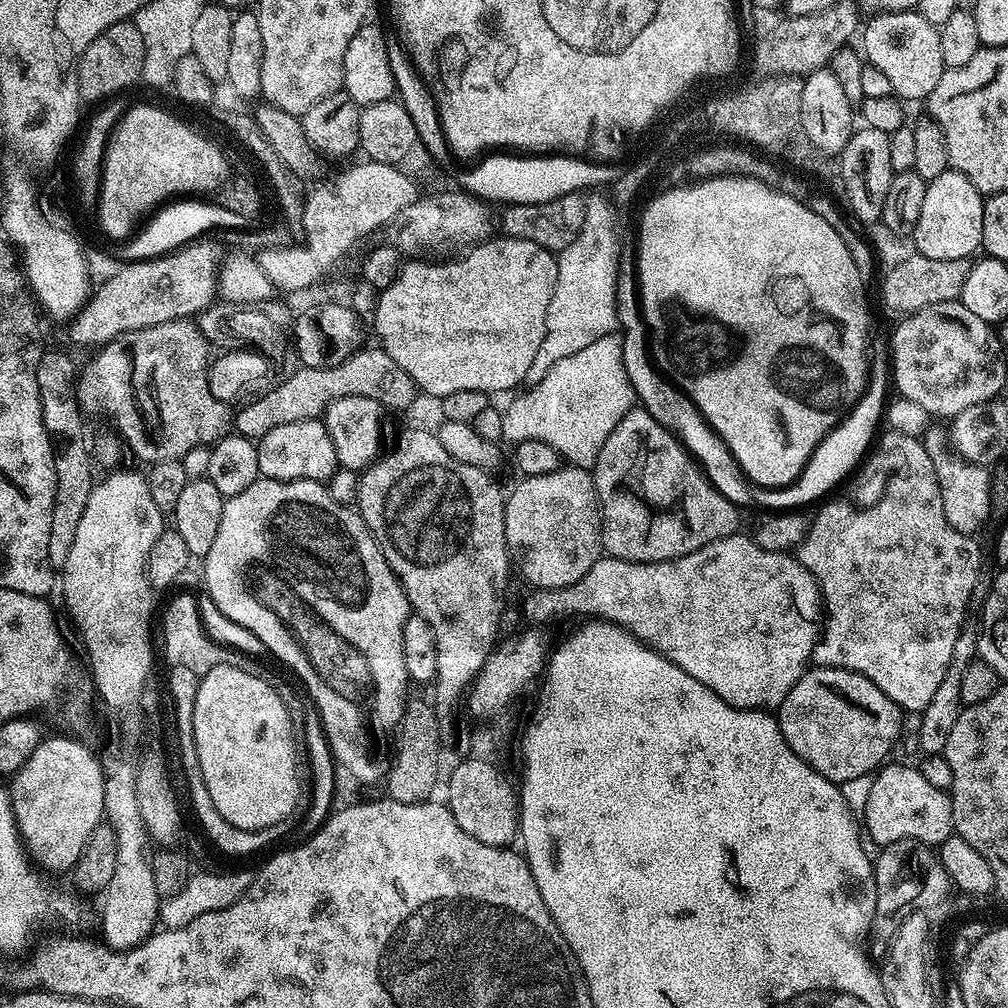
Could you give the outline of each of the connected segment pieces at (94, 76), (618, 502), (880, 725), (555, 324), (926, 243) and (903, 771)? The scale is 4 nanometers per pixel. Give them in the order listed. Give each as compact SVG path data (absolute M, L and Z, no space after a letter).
M123 20L94 38L77 64L78 88L85 102L102 102L124 92L145 73L145 42L135 21Z
M640 406L614 426L591 474L596 483L596 497L600 499L600 543L609 556L635 560L638 564L657 564L696 552L715 540L737 535L740 516L735 506L711 484L712 480L680 440Z
M819 666L805 670L778 709L782 738L786 738L790 750L794 750L802 762L818 770L822 778L833 780L838 785L850 782L850 778L872 776L891 757L888 755L892 752L892 743L900 732L900 716L901 708L886 698L886 694L882 694L882 690L878 690L870 678L850 670Z
M607 195L592 196L585 199L585 221L582 222L581 233L570 243L564 252L559 253L558 282L554 286L554 298L550 298L550 306L546 310L546 334L542 338L542 346L538 346L538 355L534 358L528 371L529 385L542 382L554 366L554 362L562 362L562 358L570 358L570 354L578 354L590 342L598 342L598 338L613 335L617 331L616 319L616 271L619 266L622 236L616 233L617 209Z
M949 170L928 181L926 198L922 198L922 214L918 214L916 228L910 233L911 239L916 239L915 251L926 258L943 260L975 257L981 251L984 201L974 182L961 172Z
M885 763L872 776L870 798L866 798L866 810L862 814L867 839L881 846L897 844L900 840L914 840L929 846L943 844L954 832L951 795L938 790L938 786L930 786L919 767L892 763Z

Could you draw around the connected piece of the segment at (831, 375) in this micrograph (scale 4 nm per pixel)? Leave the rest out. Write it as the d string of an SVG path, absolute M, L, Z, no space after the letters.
M729 174L726 176L709 176L688 182L685 188L672 188L661 196L656 196L648 204L644 217L640 220L640 238L638 237L638 293L642 301L643 321L647 325L647 335L650 337L650 352L658 365L659 371L680 391L684 392L696 404L697 410L705 417L709 426L724 440L724 447L734 459L740 463L740 468L753 480L752 484L761 488L781 489L785 484L792 483L800 476L800 472L806 466L808 459L815 452L823 438L832 428L851 411L860 396L864 394L868 384L870 333L868 334L868 300L864 297L864 280L860 277L860 268L852 257L846 241L840 237L840 232L824 216L819 216L812 208L807 208L800 200L795 200L788 192L779 192L768 184L763 184L752 174Z

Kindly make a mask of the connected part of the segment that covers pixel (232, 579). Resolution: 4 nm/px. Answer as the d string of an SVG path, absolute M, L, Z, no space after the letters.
M255 480L250 486L246 486L246 490L242 490L242 494L225 499L218 535L214 538L214 546L210 546L210 554L202 558L202 564L204 584L208 587L205 588L206 595L217 604L218 610L238 626L257 635L265 644L267 651L271 655L276 655L308 687L313 700L311 703L320 714L335 763L346 766L360 780L361 785L368 786L375 780L383 781L387 777L390 763L390 737L400 727L404 705L410 696L406 658L402 654L404 627L410 609L398 578L390 570L378 542L373 538L359 511L355 507L339 504L334 498L330 498L327 487L318 480Z

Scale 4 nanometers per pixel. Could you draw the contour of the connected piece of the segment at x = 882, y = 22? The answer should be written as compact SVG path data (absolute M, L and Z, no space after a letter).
M916 10L882 12L873 15L871 19L872 21L869 24L867 21L862 28L862 36L864 32L862 52L867 63L882 70L882 74L890 78L893 93L901 101L927 101L934 86L938 86L938 78L942 78L945 69L939 27L926 22L926 18L922 18Z

